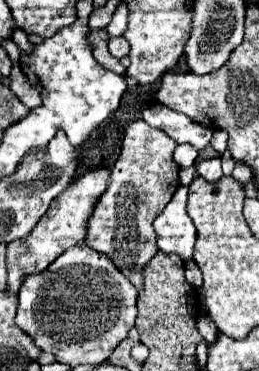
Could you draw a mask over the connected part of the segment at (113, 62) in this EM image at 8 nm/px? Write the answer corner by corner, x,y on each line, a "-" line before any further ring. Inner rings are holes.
107,28
89,30
89,34
87,34
87,42
89,42
91,50
93,50
95,60
97,60
101,66
105,66
107,70
115,72
115,74
125,74
125,66
123,66
117,58
113,58
111,52
109,52
109,48
107,48
109,38
111,38
111,36
109,36

